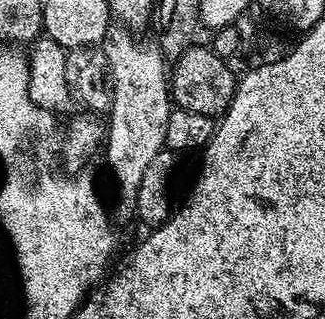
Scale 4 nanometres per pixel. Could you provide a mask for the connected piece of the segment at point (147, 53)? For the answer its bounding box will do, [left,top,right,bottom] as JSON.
[102,25,174,217]

